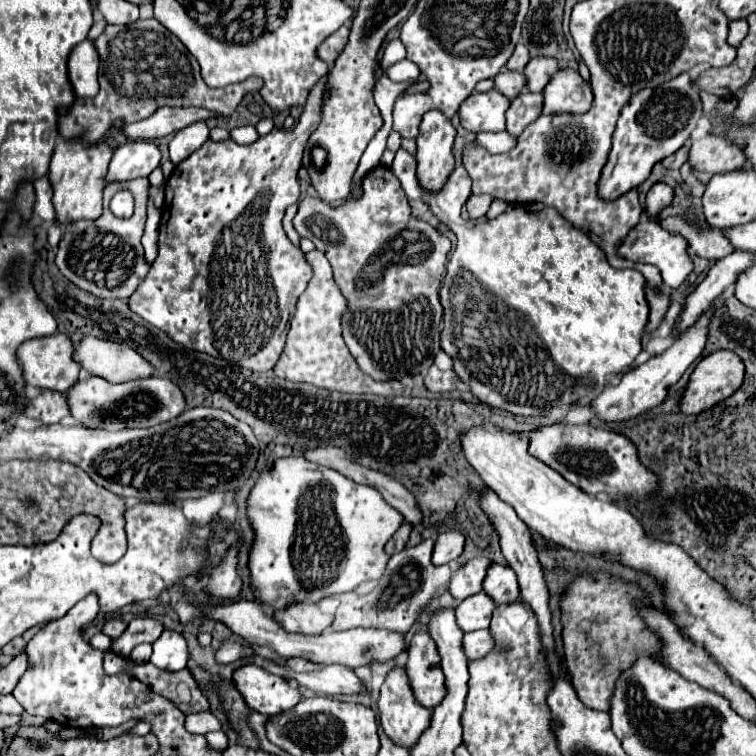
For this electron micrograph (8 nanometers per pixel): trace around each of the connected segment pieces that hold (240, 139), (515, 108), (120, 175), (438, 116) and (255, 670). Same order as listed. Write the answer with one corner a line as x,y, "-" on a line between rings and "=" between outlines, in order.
241,126
241,128
233,128
231,132
231,140
237,142
237,144
251,144
259,138
255,126
=
523,92
515,100
511,100
511,106
507,110
507,132
517,138
531,122
535,122
541,114
543,106
543,94
531,94
=
133,140
115,148
109,162
107,182
109,180
131,180
139,176
149,176
153,168
159,166
161,154
151,140
=
439,110
427,112
419,130
421,134
417,136
417,178
421,188
433,194
445,186
447,176
455,168
451,148
457,132
=
245,664
235,668
233,684
247,706
265,716
275,716
283,710
289,710
301,700
297,690
291,690
285,680
259,664

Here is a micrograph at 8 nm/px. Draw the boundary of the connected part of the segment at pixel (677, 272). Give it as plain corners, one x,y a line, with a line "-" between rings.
641,220
637,226
633,226
631,232
625,236
623,244
617,248
617,254
633,262
647,262
647,264
657,266
663,278
663,286
667,288
677,288
693,270
691,258
687,254
687,240
683,236
665,232
659,226
659,222
653,222
653,220

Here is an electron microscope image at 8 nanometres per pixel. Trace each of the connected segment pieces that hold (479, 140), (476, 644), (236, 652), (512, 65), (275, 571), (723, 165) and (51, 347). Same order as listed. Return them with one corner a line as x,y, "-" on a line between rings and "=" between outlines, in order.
497,132
497,134
477,134
475,144
483,146
491,154
501,154
511,150
517,142
507,132
=
479,630
479,632
465,634
463,636
463,650
467,652
469,660
479,660
493,650
503,652
503,648
497,648
497,642
495,642
495,638
491,636
489,630
=
225,642
217,654
215,654
215,660
219,664
231,664
231,662
237,662
237,660
245,660
253,654
251,648
245,648
241,644
233,644
233,642
=
517,44
513,56
509,58
509,62
505,64
507,70
523,70
525,64
529,62
529,56
527,56
527,48
523,48
523,44
=
307,458
275,460
273,468
261,474
249,496
249,520
255,528
255,544
249,554
251,584
255,596
263,604
271,604
271,608
303,600
319,602
325,596
349,592
363,582
377,580
389,560
383,546
403,524
403,516
377,490
361,486
=
705,136
699,140
691,140
689,160
695,172
729,172
735,168
743,168
745,156
741,148
731,144
723,136
=
53,334
53,336
33,338
23,342
17,350
17,358
23,366
25,382
31,386
39,386
43,390
59,390
59,392
69,390
73,384
77,384
79,370
81,370
81,366
73,360
73,352
75,346
65,334

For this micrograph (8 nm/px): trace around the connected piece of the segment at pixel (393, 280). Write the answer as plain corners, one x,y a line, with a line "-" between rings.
379,164
363,178
363,196
357,202
343,206
329,206
321,198
305,196
299,202
295,214
295,230
299,236
309,238
317,250
321,250
333,266
333,278
341,294
349,300
349,312
343,316
343,336
349,352
353,354
359,368
375,380
393,380
417,374
421,364
433,364
433,356
441,350
441,318
443,308
439,302
439,284
443,280
447,252
451,242
441,236
433,226
415,220
407,196
391,172
391,168

